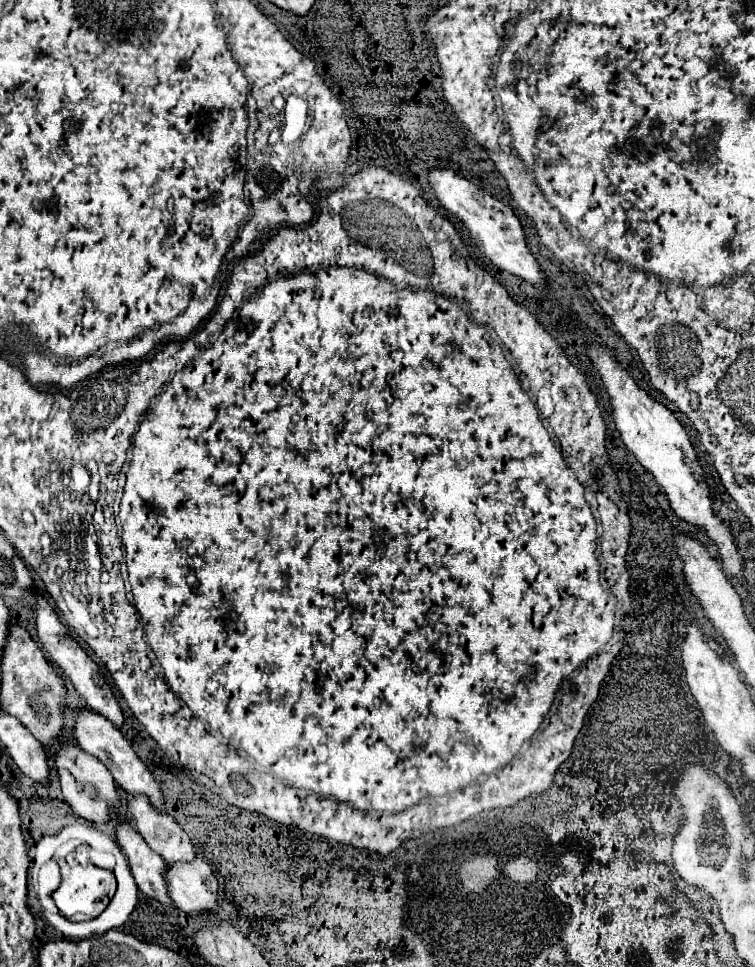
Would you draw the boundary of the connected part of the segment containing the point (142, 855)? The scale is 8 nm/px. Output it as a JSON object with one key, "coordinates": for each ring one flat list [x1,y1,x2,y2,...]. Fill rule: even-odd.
{"coordinates":[[118,824,116,836,140,892,144,892,148,898,158,900,164,906,174,906,172,898,168,896,168,866,164,864,164,860,160,860,160,856,156,856,156,852,148,848,144,838,130,824]]}

